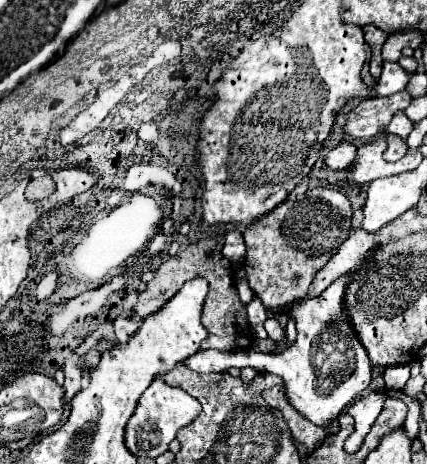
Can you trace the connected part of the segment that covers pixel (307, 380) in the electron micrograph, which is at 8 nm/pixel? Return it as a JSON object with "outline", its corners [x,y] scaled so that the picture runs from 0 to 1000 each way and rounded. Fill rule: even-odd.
{"outline":[[[801,595],[778,608],[749,638],[703,647],[684,659],[679,681],[693,690],[698,728],[693,737],[656,763],[614,763],[595,750],[557,750],[548,759],[515,754],[468,754],[445,776],[431,776],[436,793],[482,806],[482,802],[529,802],[534,793],[618,793],[632,806],[651,806],[665,819],[665,853],[693,888],[717,897],[731,914],[763,927],[796,888],[843,853],[871,823],[871,784],[852,746],[843,741],[834,716],[815,698],[806,672],[806,629],[815,599]]]}

